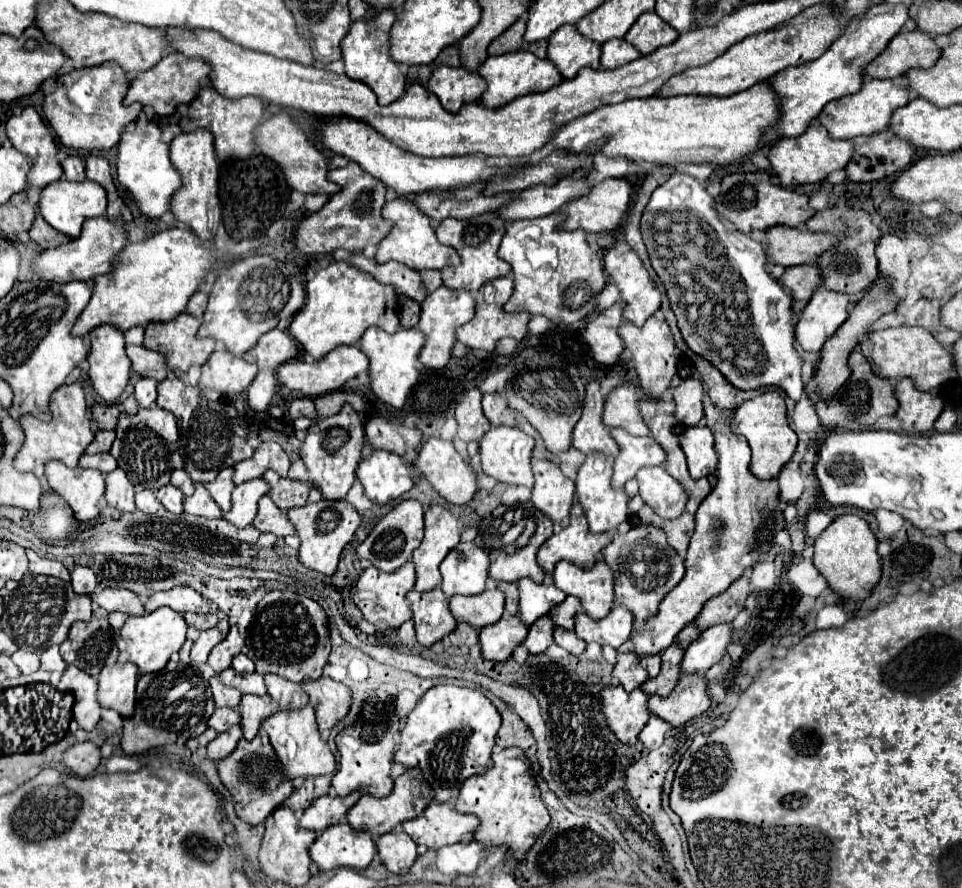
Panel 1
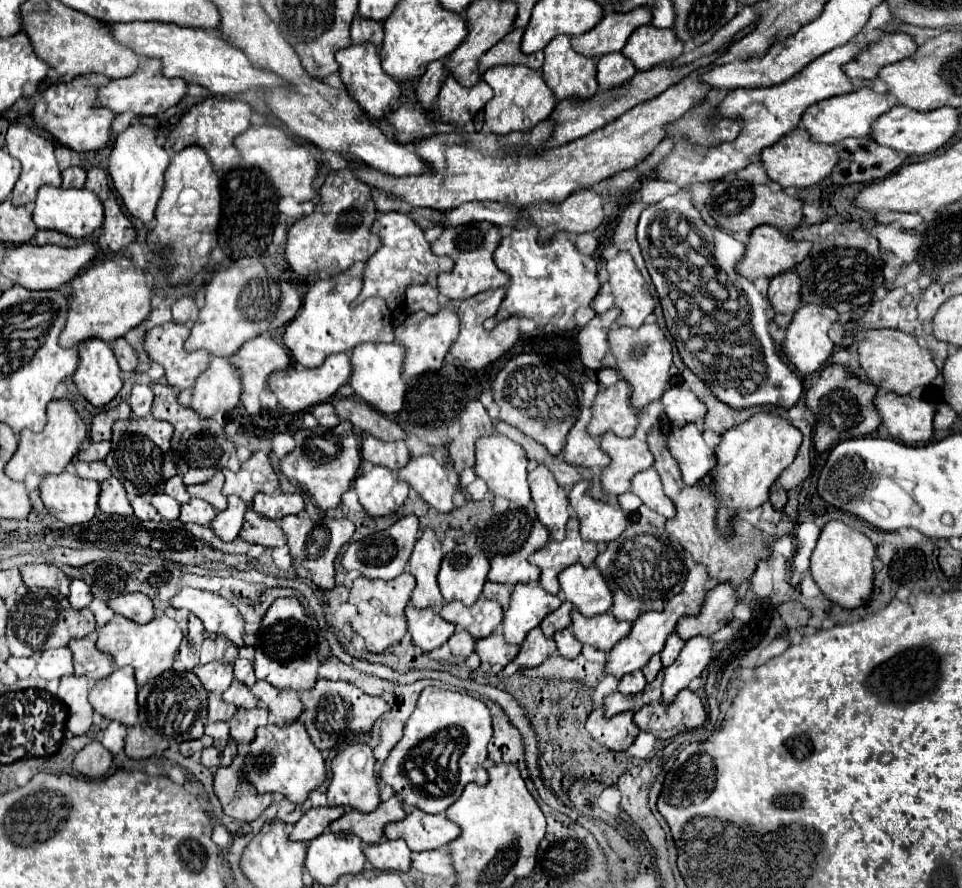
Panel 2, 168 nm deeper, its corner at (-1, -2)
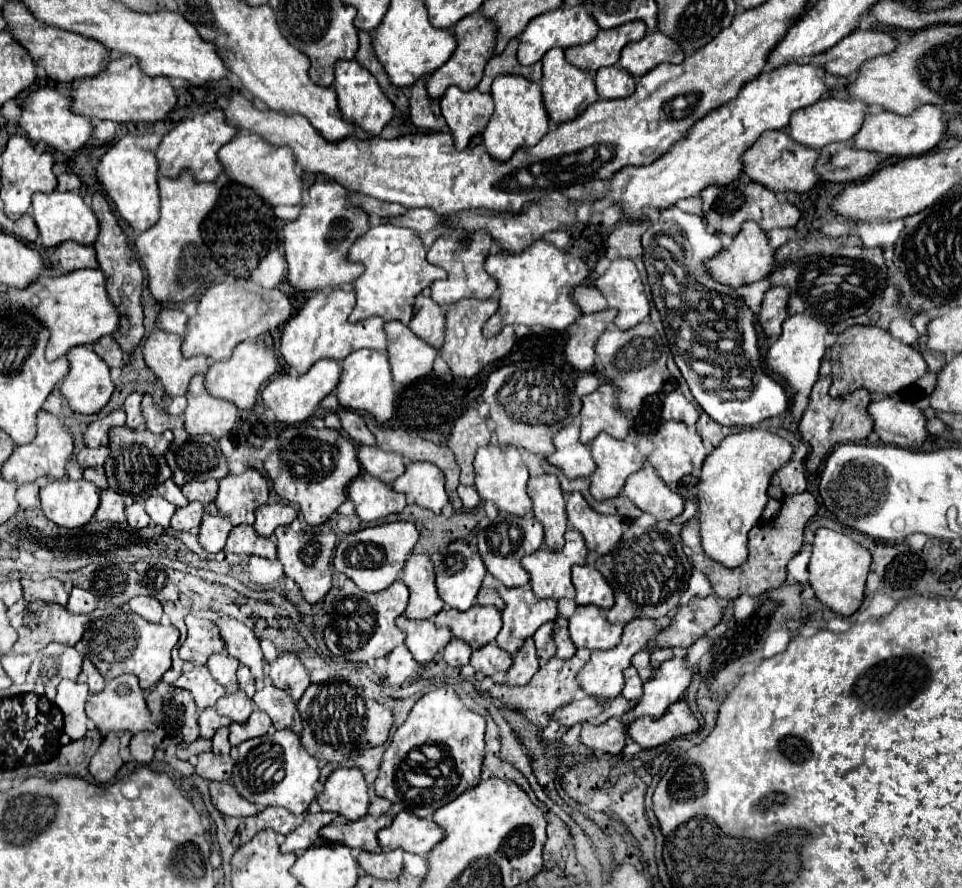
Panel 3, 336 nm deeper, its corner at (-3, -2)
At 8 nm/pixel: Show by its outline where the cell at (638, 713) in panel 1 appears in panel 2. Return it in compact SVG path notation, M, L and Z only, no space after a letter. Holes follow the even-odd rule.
M596 709L588 715L586 729L594 741L602 743L612 751L624 751L638 735L638 727L632 723L632 713L620 713L610 719L602 717L604 711Z

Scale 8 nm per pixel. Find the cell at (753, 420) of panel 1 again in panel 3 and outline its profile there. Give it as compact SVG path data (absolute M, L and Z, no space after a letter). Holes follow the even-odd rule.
M744 429L728 435L704 461L700 483L696 487L700 501L700 537L706 555L726 567L738 567L746 561L748 531L758 523L766 503L772 475L784 467L794 449L768 429Z

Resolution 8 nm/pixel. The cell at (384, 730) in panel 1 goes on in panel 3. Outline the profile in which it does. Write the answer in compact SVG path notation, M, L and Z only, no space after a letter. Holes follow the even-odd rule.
M358 767L336 769L324 783L324 791L316 801L322 811L334 811L356 821L368 813L370 787Z

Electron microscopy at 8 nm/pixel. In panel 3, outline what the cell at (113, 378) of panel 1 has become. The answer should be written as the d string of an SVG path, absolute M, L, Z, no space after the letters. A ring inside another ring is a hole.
M86 345L74 347L66 357L70 361L70 373L60 385L60 393L74 411L86 415L98 413L116 389L110 367Z

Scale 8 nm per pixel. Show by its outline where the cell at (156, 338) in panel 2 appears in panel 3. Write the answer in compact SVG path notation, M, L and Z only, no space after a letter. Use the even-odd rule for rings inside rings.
M156 329L142 347L146 365L158 375L168 395L186 395L190 379L208 371L208 361L204 355L188 359L180 353L180 345L180 335Z

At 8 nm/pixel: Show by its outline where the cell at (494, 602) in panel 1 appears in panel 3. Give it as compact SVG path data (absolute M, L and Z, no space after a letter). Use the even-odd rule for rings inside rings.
M474 605L468 611L442 609L434 617L434 623L450 627L452 635L470 643L472 649L494 641L502 627L500 611L492 605Z

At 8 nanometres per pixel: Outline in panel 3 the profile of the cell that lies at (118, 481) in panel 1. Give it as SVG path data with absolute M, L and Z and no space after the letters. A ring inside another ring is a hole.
M104 489L100 493L100 507L96 511L98 521L112 521L112 523L126 523L126 505L122 495L118 495L114 489Z

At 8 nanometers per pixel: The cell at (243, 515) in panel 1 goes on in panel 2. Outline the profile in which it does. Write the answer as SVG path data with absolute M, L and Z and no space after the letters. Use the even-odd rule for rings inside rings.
M228 497L228 507L226 511L218 513L210 527L212 531L222 539L222 541L234 541L240 533L240 523L244 523L244 511L248 511L244 507L244 501L242 499L236 499L236 497Z

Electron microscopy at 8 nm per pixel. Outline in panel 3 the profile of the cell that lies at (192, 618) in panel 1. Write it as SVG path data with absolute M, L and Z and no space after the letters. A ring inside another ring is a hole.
M188 615L186 627L188 627L188 637L180 647L180 657L184 661L198 661L206 665L210 655L224 651L224 643L220 639L218 627L208 619Z

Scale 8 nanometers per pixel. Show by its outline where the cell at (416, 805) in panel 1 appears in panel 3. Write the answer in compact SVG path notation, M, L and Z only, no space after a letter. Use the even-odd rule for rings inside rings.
M382 813L382 815L364 815L358 821L344 821L336 819L334 823L322 827L320 837L328 843L342 843L354 849L362 851L376 851L378 849L378 839L376 833L392 823L394 815L392 813Z

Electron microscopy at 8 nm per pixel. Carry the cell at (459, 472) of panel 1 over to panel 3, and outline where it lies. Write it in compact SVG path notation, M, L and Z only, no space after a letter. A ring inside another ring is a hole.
M410 463L394 483L394 491L404 493L408 499L424 509L440 513L448 503L448 495L444 489L444 475L432 463Z

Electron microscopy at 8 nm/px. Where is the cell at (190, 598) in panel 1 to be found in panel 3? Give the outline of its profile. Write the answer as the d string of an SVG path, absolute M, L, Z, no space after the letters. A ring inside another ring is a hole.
M220 615L218 619L214 619L214 625L218 625L220 629L226 651L240 663L244 663L256 679L260 679L264 673L264 655L254 631L230 615Z

